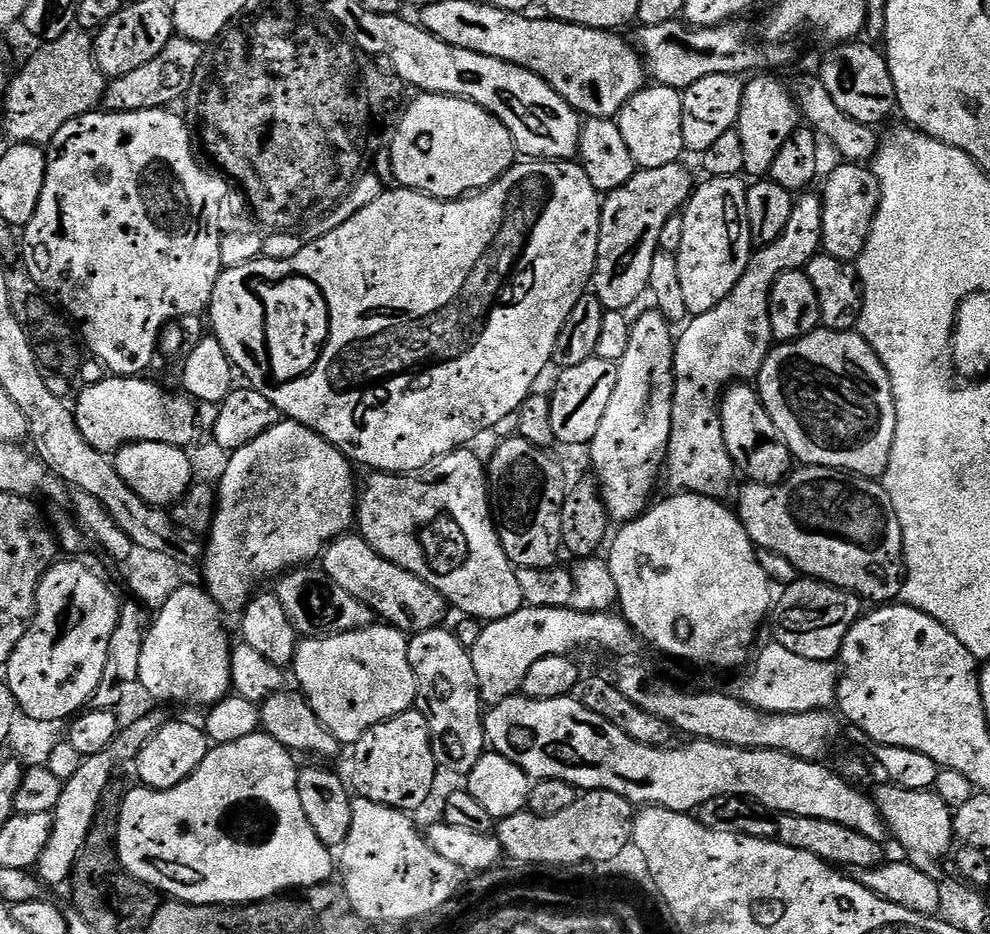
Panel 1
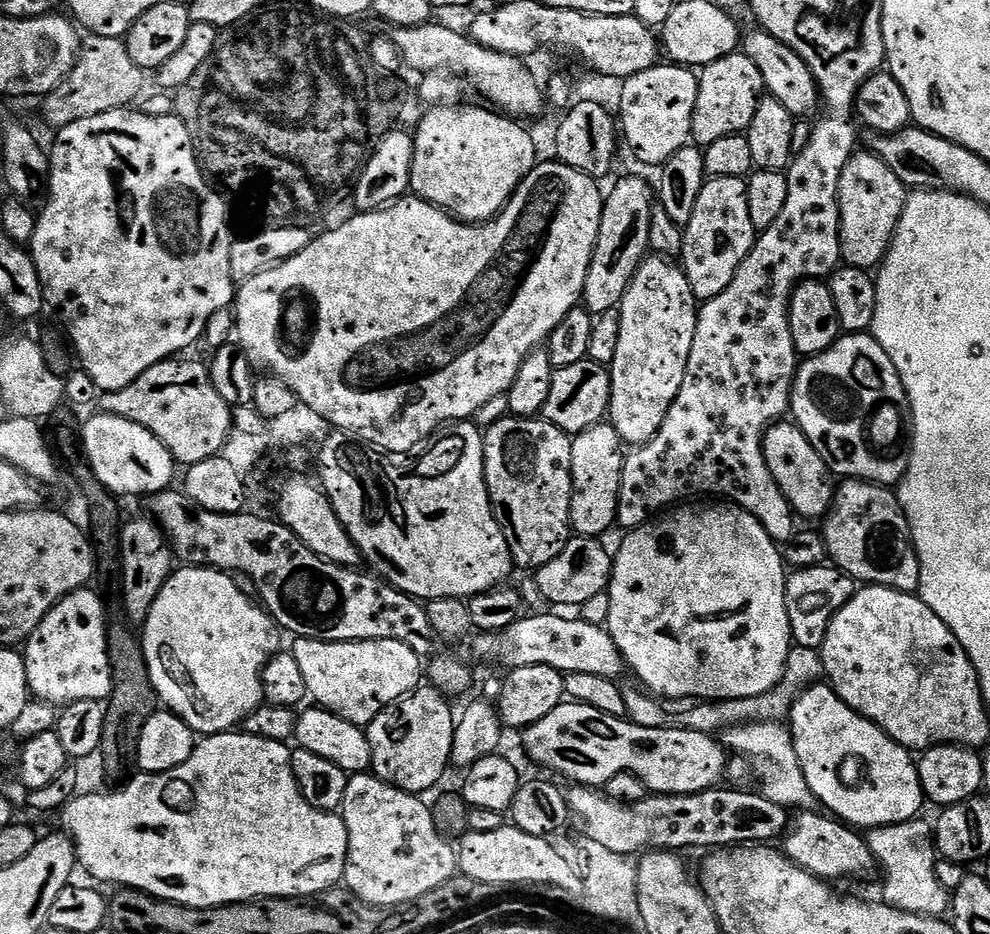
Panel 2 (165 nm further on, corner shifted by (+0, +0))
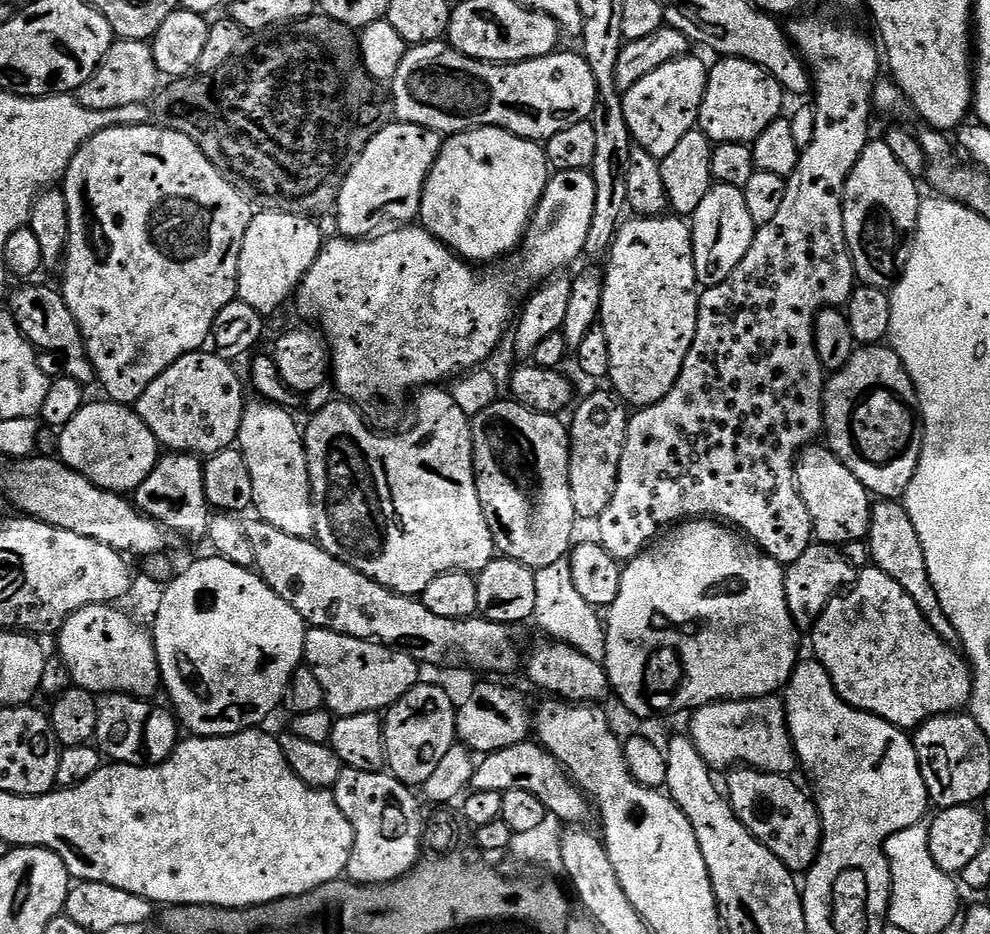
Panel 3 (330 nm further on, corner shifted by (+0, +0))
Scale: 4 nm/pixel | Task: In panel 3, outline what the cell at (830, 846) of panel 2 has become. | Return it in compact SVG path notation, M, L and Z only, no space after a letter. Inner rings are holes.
M745 766L733 767L728 774L726 799L742 826L746 826L749 834L762 842L762 846L766 846L766 850L770 850L770 854L781 860L793 874L807 873L820 852L822 835L815 799L787 775L760 772Z

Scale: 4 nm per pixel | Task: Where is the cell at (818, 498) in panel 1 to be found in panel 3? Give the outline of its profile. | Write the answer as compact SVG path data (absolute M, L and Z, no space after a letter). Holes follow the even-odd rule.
M880 502L873 507L872 521L866 537L867 544L868 552L872 555L871 563L875 567L881 568L886 574L890 574L890 578L894 578L894 582L898 582L898 586L902 586L902 590L906 590L906 594L910 594L910 598L914 598L918 610L922 610L926 622L930 622L933 630L947 644L955 645L957 643L956 631L950 618L946 618L946 614L942 610L942 602L938 602L938 598L934 594L934 586L930 582L930 574L926 570L926 558L922 554L922 544L918 542L914 522L910 522L910 514L905 510L903 503Z

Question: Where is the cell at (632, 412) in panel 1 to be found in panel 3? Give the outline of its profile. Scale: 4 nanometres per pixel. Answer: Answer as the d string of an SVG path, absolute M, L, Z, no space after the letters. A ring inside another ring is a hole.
M675 214L631 219L619 225L606 253L608 269L602 272L604 289L600 295L598 326L606 334L606 346L610 346L607 379L612 380L615 395L625 405L639 410L657 404L670 394L694 342L701 293L696 282L691 227Z

